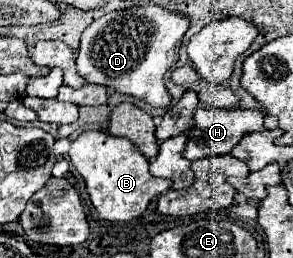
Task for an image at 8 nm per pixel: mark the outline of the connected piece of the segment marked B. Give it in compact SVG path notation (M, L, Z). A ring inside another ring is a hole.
M98 130L82 132L70 148L70 160L76 172L84 178L86 190L98 216L106 222L130 222L138 218L154 196L160 196L172 188L166 178L154 178L148 172L148 160L138 154L130 140L110 136Z

